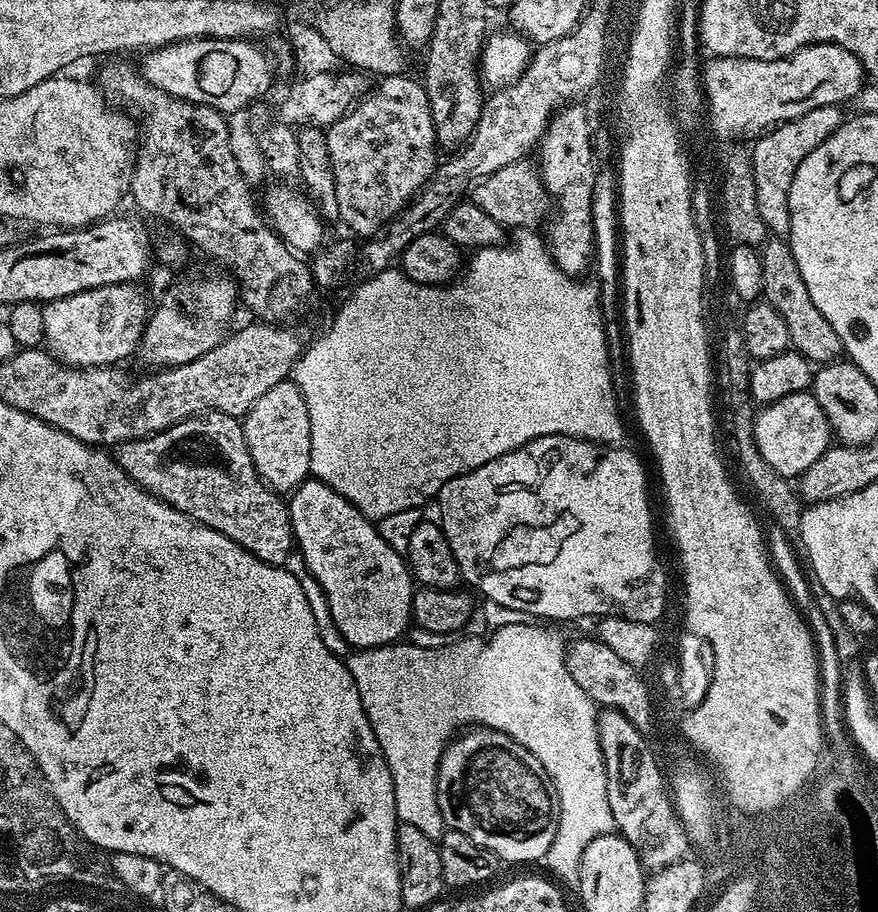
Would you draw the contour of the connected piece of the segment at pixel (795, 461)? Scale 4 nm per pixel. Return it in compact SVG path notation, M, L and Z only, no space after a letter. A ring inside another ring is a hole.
M811 391L790 394L786 398L778 398L778 402L763 405L755 413L753 422L753 438L756 440L757 450L761 456L778 472L780 476L787 478L799 477L801 472L805 472L813 462L818 462L818 458L833 443L832 428L828 425L826 414L822 406L818 406L815 396Z

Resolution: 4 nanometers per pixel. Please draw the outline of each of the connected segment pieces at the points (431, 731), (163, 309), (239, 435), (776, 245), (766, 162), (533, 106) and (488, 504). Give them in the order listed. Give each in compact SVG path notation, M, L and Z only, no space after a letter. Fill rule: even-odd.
M524 623L528 624L508 624L505 628L498 629L496 633L493 631L487 638L483 636L464 636L455 642L451 642L444 648L423 649L409 642L384 644L380 648L362 648L353 651L347 657L346 663L350 674L354 678L354 682L358 686L358 694L362 700L362 706L366 710L366 718L374 730L374 738L378 738L378 746L388 763L390 778L394 782L396 819L400 824L415 826L416 829L422 830L422 834L426 834L426 838L439 841L440 837L446 831L446 825L442 818L442 810L438 810L438 802L436 801L436 765L440 763L441 754L444 753L448 741L453 739L454 733L457 730L463 729L467 724L472 726L480 725L486 728L497 728L499 732L505 732L507 736L512 737L513 740L517 740L527 752L534 754L534 758L538 758L538 762L542 762L546 774L552 778L553 785L556 789L556 799L558 801L558 819L556 822L554 842L550 842L550 850L546 857L546 865L548 864L549 868L547 871L561 885L572 884L572 886L576 886L580 883L580 863L582 862L582 854L586 850L586 846L590 846L590 842L594 842L594 838L613 835L616 826L614 814L610 814L610 802L606 794L604 759L602 758L602 750L600 749L600 742L598 740L598 726L596 725L598 708L582 690L582 686L578 686L578 682L574 682L574 678L570 678L570 670L564 661L565 641L560 641L554 633L547 632L544 628L535 628L532 625L535 623Z
M231 275L192 276L172 288L164 296L160 305L151 309L144 326L144 333L134 353L135 359L145 364L145 369L159 370L173 368L202 354L210 354L229 335L228 323L238 308L238 285ZM189 308L192 312L187 312Z
M201 412L161 432L124 441L115 449L114 459L139 488L163 504L176 508L183 516L189 516L230 538L262 562L281 566L289 563L288 555L294 552L294 537L288 505L258 474L246 446L243 423L237 417L221 412Z
M774 236L766 240L760 248L762 264L762 296L783 318L789 333L793 351L802 353L809 361L818 366L831 364L843 355L843 344L834 328L825 320L806 288L798 264L794 260L792 247L785 239Z
M837 105L818 106L798 118L788 120L785 124L777 124L775 128L763 133L750 148L752 169L756 175L756 197L758 198L758 210L762 218L768 223L769 233L787 233L790 226L790 182L794 182L794 174L798 166L802 166L802 158L810 154L842 122L841 109Z
M592 6L580 17L573 32L566 34L562 38L558 38L554 42L546 42L539 45L531 53L523 74L514 83L508 84L505 88L495 89L491 93L492 96L489 95L485 99L484 108L480 111L480 117L478 118L478 126L473 130L468 143L463 145L455 154L449 155L452 157L445 164L443 161L437 167L436 171L432 173L432 177L429 178L428 183L386 225L386 230L381 230L375 236L363 241L362 260L364 256L365 273L375 274L385 271L391 265L388 263L391 260L393 263L400 253L406 250L406 246L410 246L410 242L414 242L414 238L418 238L427 232L437 231L443 225L444 219L450 214L450 210L454 210L454 206L461 203L462 196L460 196L460 191L463 188L465 190L471 189L476 181L483 180L485 176L494 174L494 170L502 170L502 166L521 163L527 157L524 155L531 148L533 151L533 148L539 145L553 116L569 102L580 98L583 92L591 93L595 89L598 72L606 59L606 53L604 53L604 35L607 32L607 14L602 9Z
M550 434L542 438L534 438L530 442L526 442L521 448L510 450L506 454L502 454L498 458L494 458L490 462L486 462L486 466L478 466L474 470L470 470L466 474L462 474L458 478L450 478L450 482L446 482L446 486L442 486L438 497L438 505L440 504L440 516L438 515L438 523L441 530L446 534L446 542L450 542L450 550L454 554L454 558L460 567L460 575L463 583L469 589L477 588L482 595L488 600L493 600L500 608L509 608L512 612L525 612L525 617L536 618L532 616L541 616L544 620L576 620L579 616L596 616L595 618L603 618L606 616L622 616L626 620L634 622L646 622L647 624L656 624L659 616L664 612L664 599L668 596L668 580L664 577L664 568L660 565L660 560L656 557L656 544L652 541L652 512L648 509L648 480L644 477L644 464L625 446L601 446L591 440L579 440L576 436L559 436L558 434Z

